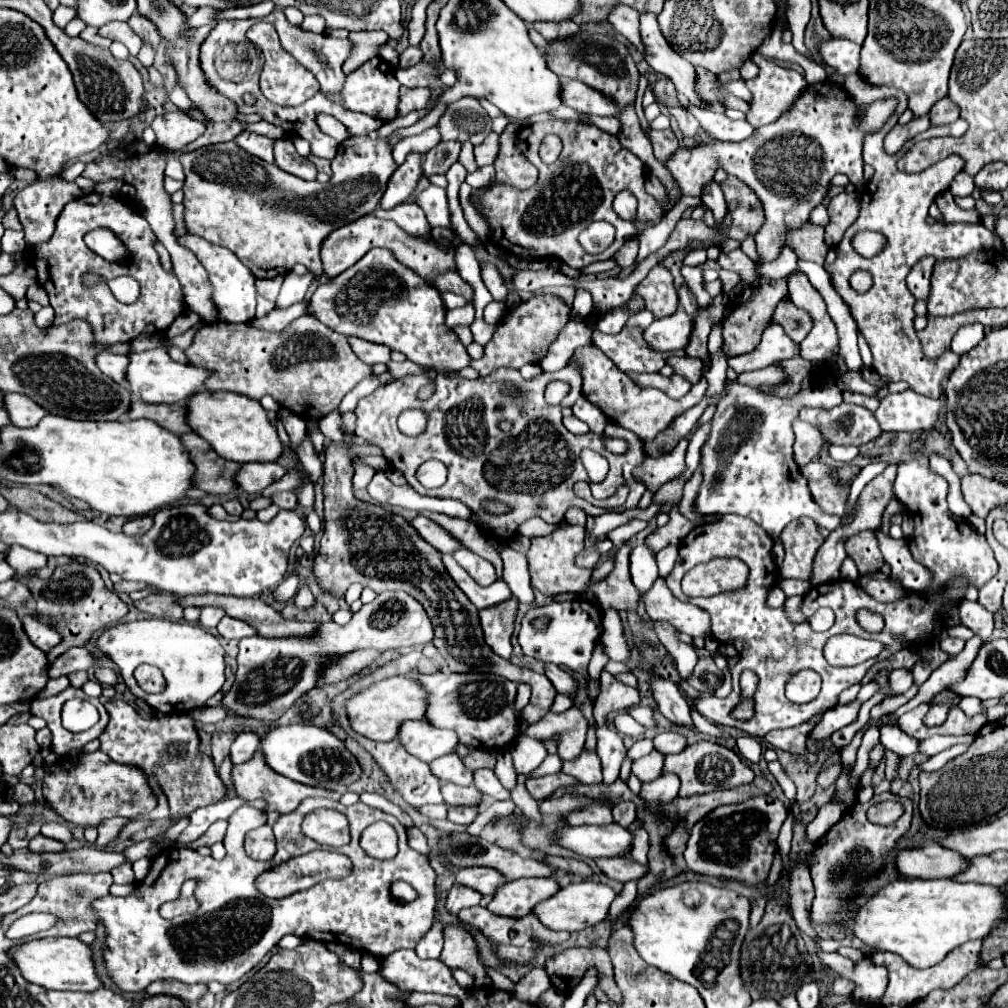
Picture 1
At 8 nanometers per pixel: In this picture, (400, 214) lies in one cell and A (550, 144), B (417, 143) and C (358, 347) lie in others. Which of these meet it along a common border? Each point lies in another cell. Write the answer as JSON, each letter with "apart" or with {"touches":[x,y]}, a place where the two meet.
{"A":"apart","B":"apart","C":"apart"}

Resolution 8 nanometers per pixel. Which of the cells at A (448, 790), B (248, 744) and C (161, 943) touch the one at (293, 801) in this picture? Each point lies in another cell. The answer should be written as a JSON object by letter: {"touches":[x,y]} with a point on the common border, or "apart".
{"A":"apart","B":{"touches":[246,761]},"C":{"touches":[308,797]}}

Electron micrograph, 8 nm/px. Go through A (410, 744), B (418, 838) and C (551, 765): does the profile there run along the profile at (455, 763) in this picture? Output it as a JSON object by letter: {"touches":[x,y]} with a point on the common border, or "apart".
{"A":{"touches":[440,756]},"B":"apart","C":"apart"}

